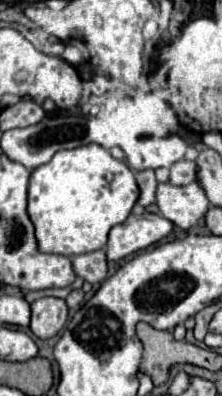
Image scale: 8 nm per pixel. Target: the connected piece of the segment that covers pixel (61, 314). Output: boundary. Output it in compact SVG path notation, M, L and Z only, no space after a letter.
M42 297L30 303L32 321L30 329L38 339L54 337L68 319L68 307L64 299L58 297Z

